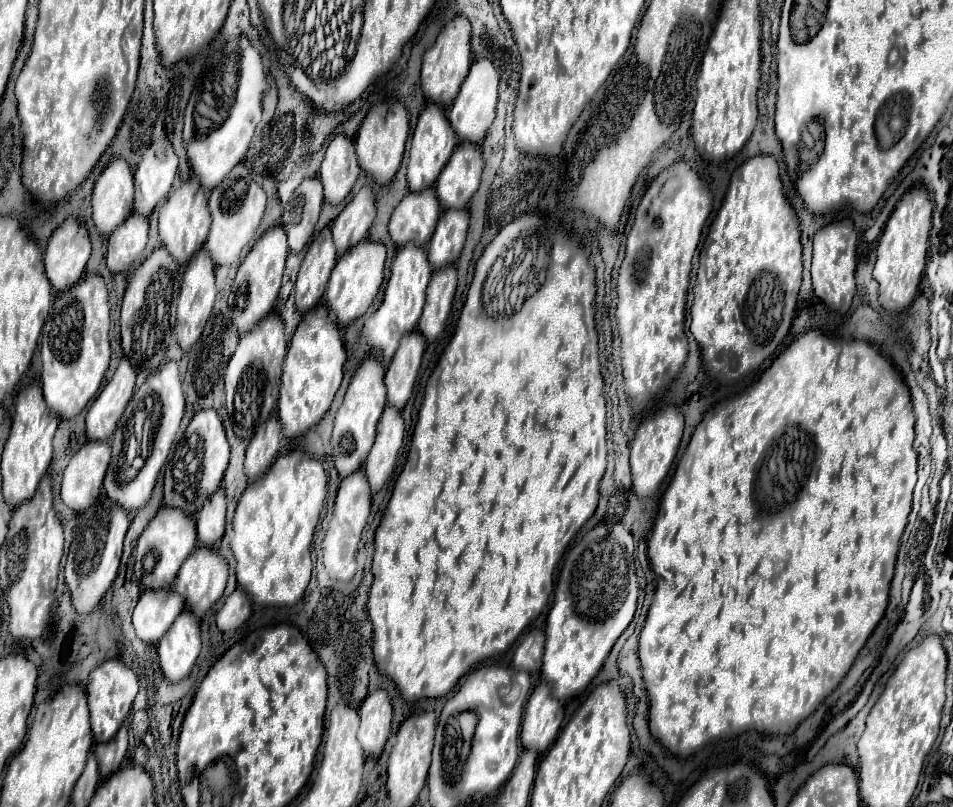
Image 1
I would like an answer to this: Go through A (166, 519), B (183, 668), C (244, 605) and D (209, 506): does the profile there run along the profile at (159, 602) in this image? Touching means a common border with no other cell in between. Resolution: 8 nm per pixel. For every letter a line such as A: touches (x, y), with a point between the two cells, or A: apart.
A: touches (158, 589)
B: touches (170, 627)
C: apart
D: apart

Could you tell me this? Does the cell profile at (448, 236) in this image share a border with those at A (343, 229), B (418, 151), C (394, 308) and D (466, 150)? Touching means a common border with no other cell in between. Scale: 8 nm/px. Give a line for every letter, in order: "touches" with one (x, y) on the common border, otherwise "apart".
A: apart
B: apart
C: touches (428, 259)
D: touches (454, 208)

